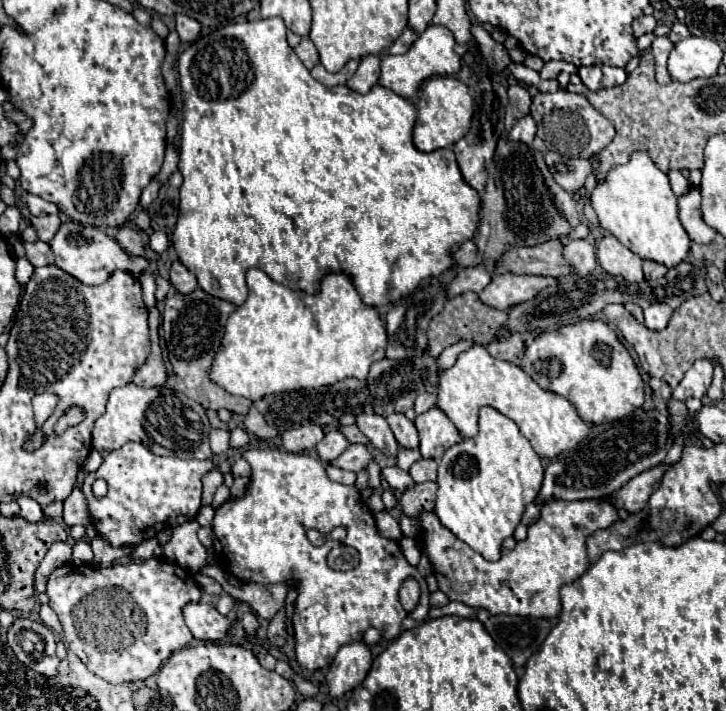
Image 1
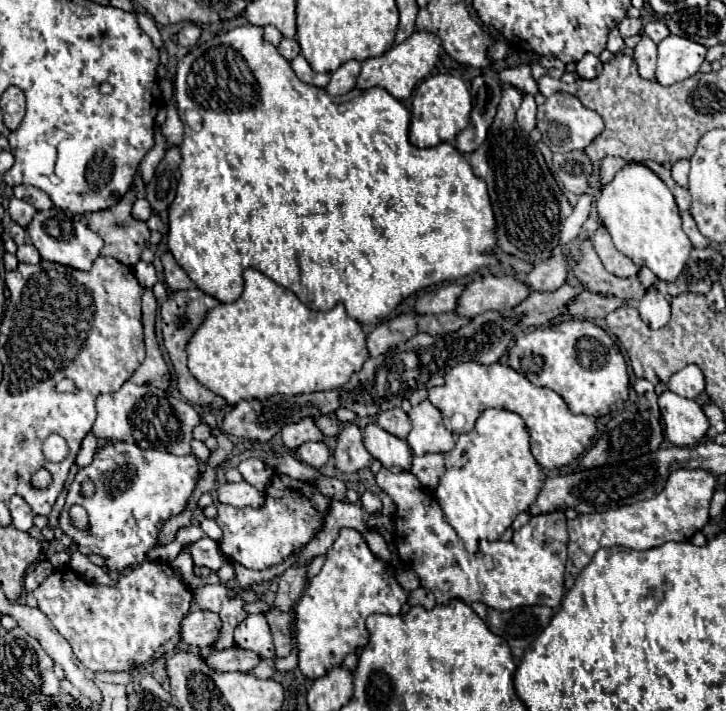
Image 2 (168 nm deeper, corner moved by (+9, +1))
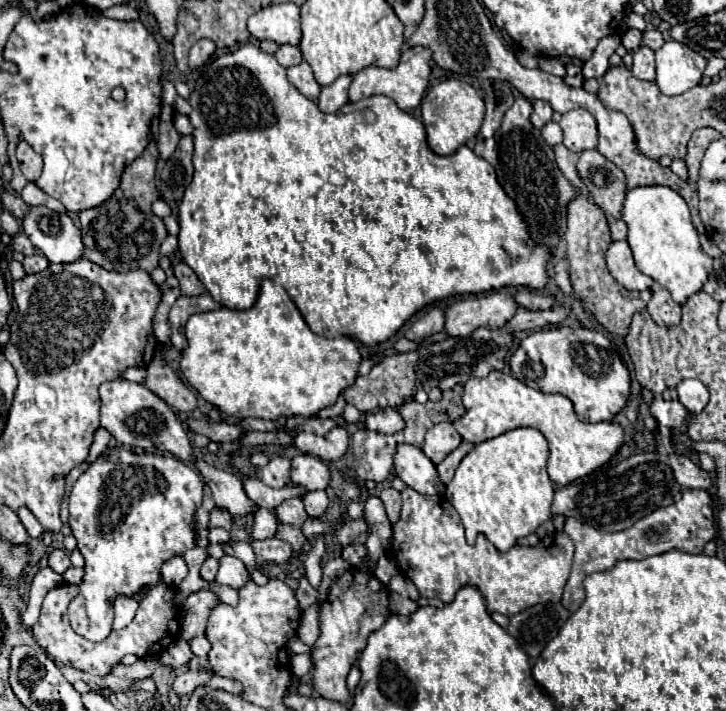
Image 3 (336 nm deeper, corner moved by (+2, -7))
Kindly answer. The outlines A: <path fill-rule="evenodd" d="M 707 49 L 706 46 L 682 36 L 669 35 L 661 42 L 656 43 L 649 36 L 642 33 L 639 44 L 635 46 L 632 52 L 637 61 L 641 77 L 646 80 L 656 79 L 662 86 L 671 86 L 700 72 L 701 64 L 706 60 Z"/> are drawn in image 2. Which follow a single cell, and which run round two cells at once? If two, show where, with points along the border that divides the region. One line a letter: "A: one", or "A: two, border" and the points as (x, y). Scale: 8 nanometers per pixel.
A: two, border (658, 43), (656, 45), (657, 55), (655, 62), (656, 78)

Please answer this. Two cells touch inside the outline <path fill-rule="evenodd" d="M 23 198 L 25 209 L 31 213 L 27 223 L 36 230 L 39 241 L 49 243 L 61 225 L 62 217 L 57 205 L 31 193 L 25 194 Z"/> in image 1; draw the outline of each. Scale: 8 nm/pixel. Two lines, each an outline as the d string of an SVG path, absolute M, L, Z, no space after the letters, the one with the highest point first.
M27 193L23 198L25 209L29 209L31 215L46 216L48 214L60 214L57 205L50 203L50 201L46 201L46 199L42 199L42 197L38 197L38 195Z
M60 214L46 216L31 215L29 223L36 230L38 240L49 243L61 225L62 217Z

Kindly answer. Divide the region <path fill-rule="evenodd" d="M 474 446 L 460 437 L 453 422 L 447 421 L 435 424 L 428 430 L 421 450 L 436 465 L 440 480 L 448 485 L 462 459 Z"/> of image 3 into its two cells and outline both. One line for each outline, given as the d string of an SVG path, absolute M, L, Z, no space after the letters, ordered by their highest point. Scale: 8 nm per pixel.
M451 421L435 424L425 435L425 441L421 450L426 457L430 458L435 465L440 464L450 454L460 446L463 439Z
M463 440L463 442L454 450L450 452L446 458L440 464L436 465L438 474L440 475L440 480L444 482L444 485L450 484L450 481L453 480L454 473L462 459L468 455L468 452L471 452L474 448L474 444L472 442L468 442L467 440Z

